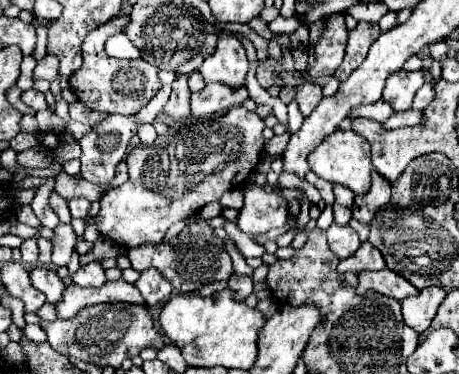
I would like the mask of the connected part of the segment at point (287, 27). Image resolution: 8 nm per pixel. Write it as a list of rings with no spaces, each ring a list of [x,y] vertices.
[[[279,16],[277,20],[269,22],[269,28],[271,28],[271,30],[277,30],[277,34],[293,34],[293,32],[299,28],[299,24],[295,24],[295,20],[297,20],[297,18],[283,20],[283,18]]]

